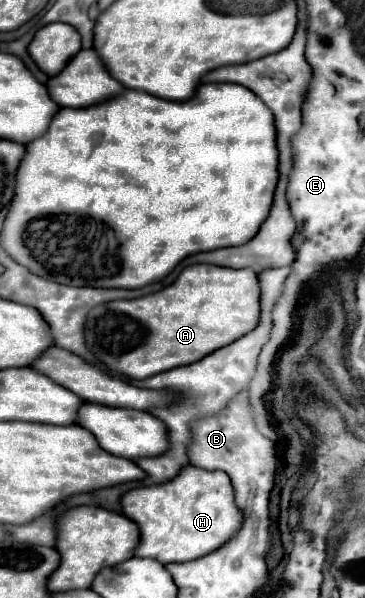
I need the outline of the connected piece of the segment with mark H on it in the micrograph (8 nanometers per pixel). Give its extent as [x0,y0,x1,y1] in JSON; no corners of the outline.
[121,465,243,565]

